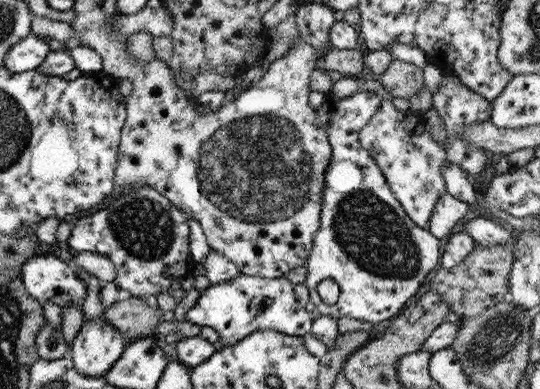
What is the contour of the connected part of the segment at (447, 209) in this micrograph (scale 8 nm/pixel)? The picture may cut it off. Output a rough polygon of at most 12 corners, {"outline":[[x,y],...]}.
{"outline":[[442,193],[426,229],[441,243],[474,211]]}

